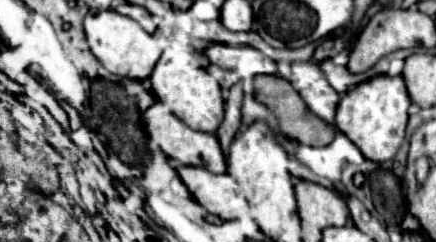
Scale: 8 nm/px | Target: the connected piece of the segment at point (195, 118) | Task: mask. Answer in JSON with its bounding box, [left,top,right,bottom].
[149,55,223,133]

